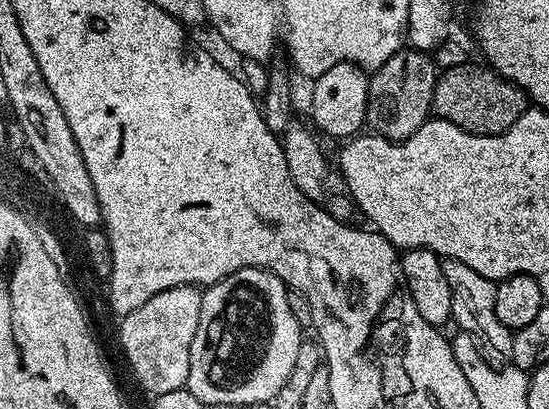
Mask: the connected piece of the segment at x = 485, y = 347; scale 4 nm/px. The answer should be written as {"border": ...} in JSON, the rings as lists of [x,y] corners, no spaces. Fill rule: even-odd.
{"border":[[[442,259],[444,276],[448,280],[448,288],[452,288],[452,318],[459,331],[473,334],[481,343],[482,357],[492,366],[503,367],[510,362],[512,356],[512,340],[514,335],[496,317],[496,284],[490,278],[480,276],[480,272],[468,268],[468,264],[460,264],[460,260]]]}

